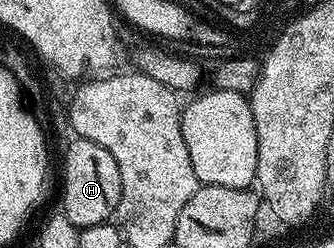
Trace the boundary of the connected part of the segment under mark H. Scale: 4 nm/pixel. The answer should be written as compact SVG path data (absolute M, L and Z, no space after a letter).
M80 137L73 141L66 146L66 163L62 166L61 213L79 228L111 221L118 209L118 201L122 199L120 168L116 168L116 160L112 160L100 144L92 144L92 140Z

